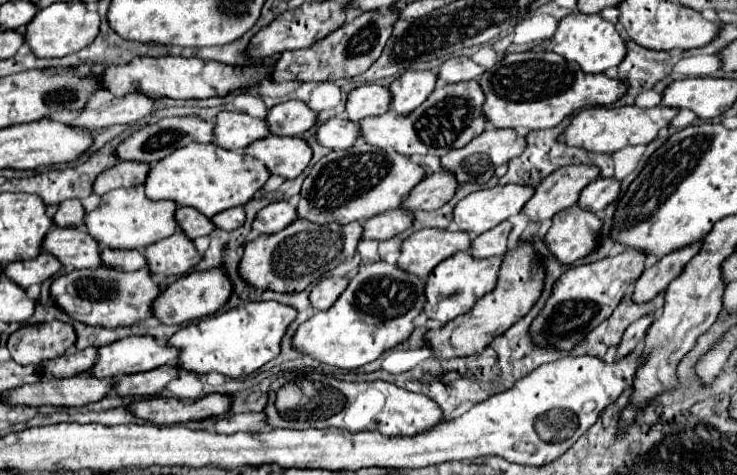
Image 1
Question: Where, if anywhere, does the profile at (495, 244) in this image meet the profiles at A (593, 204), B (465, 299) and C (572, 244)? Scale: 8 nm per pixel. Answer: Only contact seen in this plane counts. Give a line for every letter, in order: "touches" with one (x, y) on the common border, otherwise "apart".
A: apart
B: touches (481, 258)
C: apart

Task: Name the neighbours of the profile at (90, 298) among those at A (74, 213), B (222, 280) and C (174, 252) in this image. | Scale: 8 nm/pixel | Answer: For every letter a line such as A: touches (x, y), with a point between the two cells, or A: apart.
A: apart
B: touches (154, 304)
C: touches (151, 276)

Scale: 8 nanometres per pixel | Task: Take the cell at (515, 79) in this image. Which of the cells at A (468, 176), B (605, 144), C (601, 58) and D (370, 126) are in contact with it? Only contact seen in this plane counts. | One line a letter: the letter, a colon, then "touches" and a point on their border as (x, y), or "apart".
A: touches (508, 127)
B: touches (592, 106)
C: touches (579, 64)
D: touches (483, 104)

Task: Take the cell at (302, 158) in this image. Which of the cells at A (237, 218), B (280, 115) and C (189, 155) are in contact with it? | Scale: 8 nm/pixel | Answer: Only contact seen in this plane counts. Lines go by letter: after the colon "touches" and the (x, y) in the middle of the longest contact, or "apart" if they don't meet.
A: apart
B: touches (285, 135)
C: touches (258, 160)

